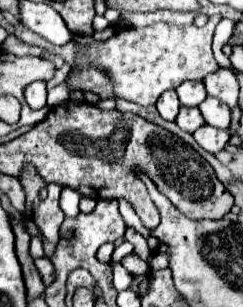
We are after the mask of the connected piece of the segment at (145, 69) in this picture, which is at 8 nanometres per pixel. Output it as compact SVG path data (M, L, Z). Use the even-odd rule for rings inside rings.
M211 17L201 29L197 25L171 25L163 21L151 27L119 29L111 39L103 43L77 37L75 43L79 45L81 59L81 63L75 65L77 73L67 79L67 83L61 83L49 91L47 105L55 107L61 101L65 103L69 99L69 87L79 91L89 89L103 99L121 97L139 105L151 105L163 91L175 89L183 81L201 81L205 75L219 69L211 51L213 31L219 19L221 17ZM105 71L109 71L109 75L105 75Z

